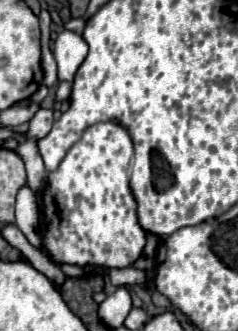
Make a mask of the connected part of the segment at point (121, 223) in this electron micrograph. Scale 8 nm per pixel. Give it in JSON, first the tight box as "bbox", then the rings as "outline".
{"bbox":[40,122,146,268],"outline":[[[98,122],[84,130],[82,138],[66,152],[58,170],[48,172],[40,210],[46,222],[42,252],[54,264],[130,268],[144,252],[146,230],[138,226],[138,204],[130,194],[130,162],[134,144],[126,128],[114,122]]]}

